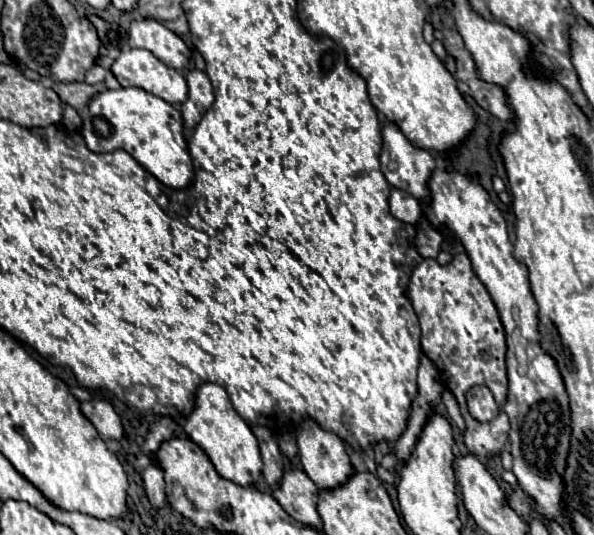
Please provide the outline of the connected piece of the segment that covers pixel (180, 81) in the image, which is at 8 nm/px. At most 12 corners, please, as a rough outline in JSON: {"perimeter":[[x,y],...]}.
{"perimeter":[[123,50],[111,70],[121,86],[169,104],[187,100],[185,78],[149,50]]}

